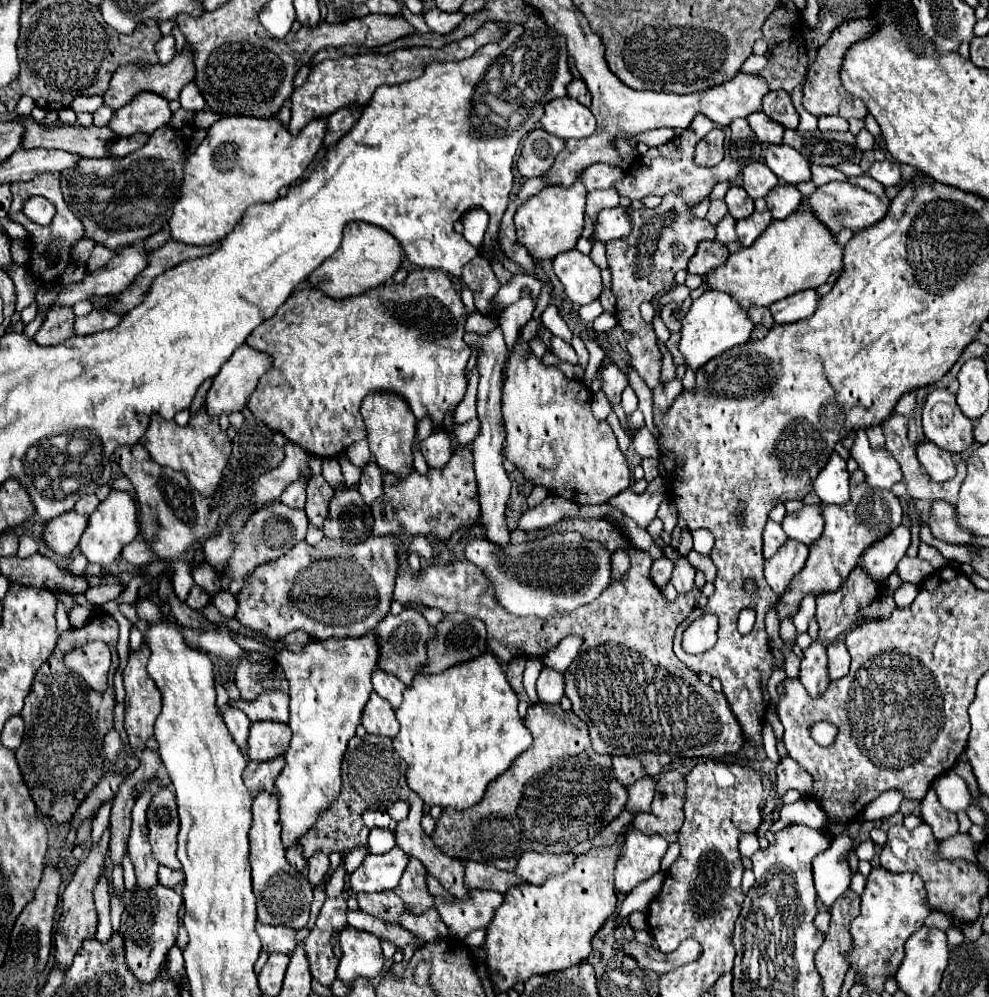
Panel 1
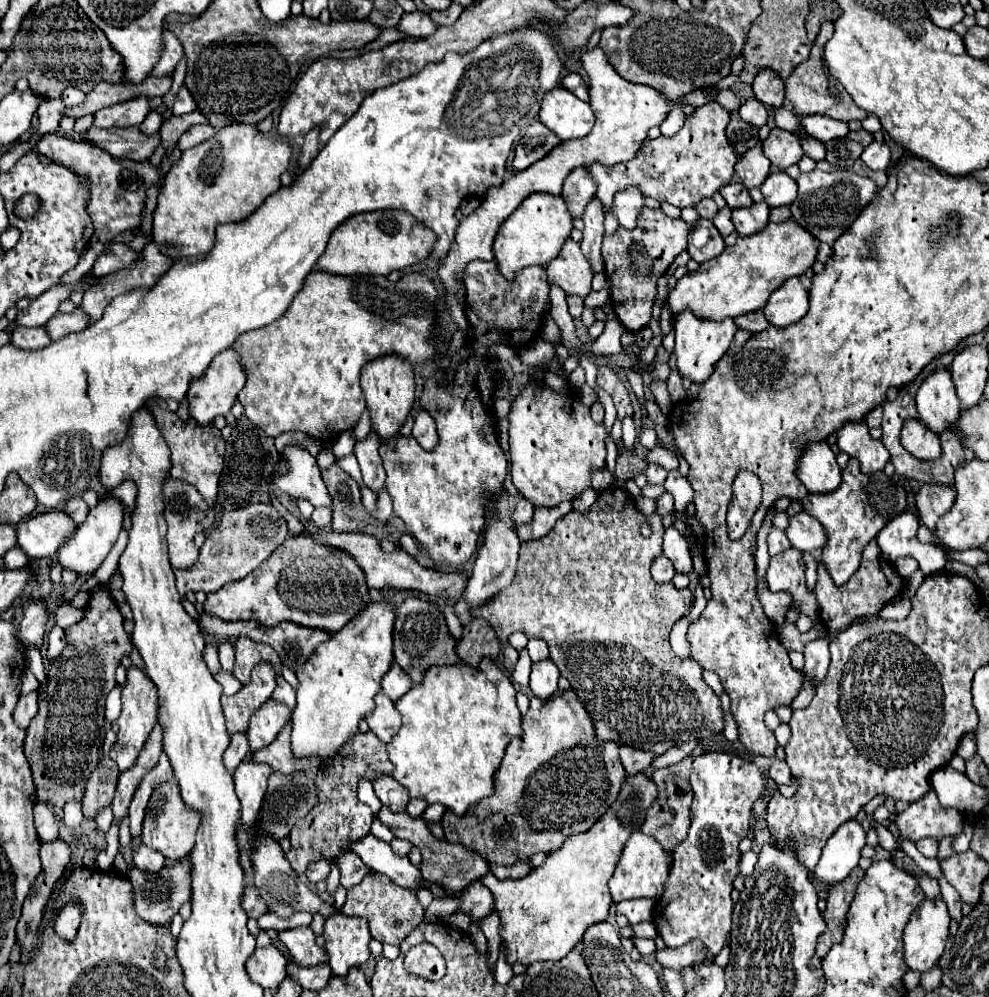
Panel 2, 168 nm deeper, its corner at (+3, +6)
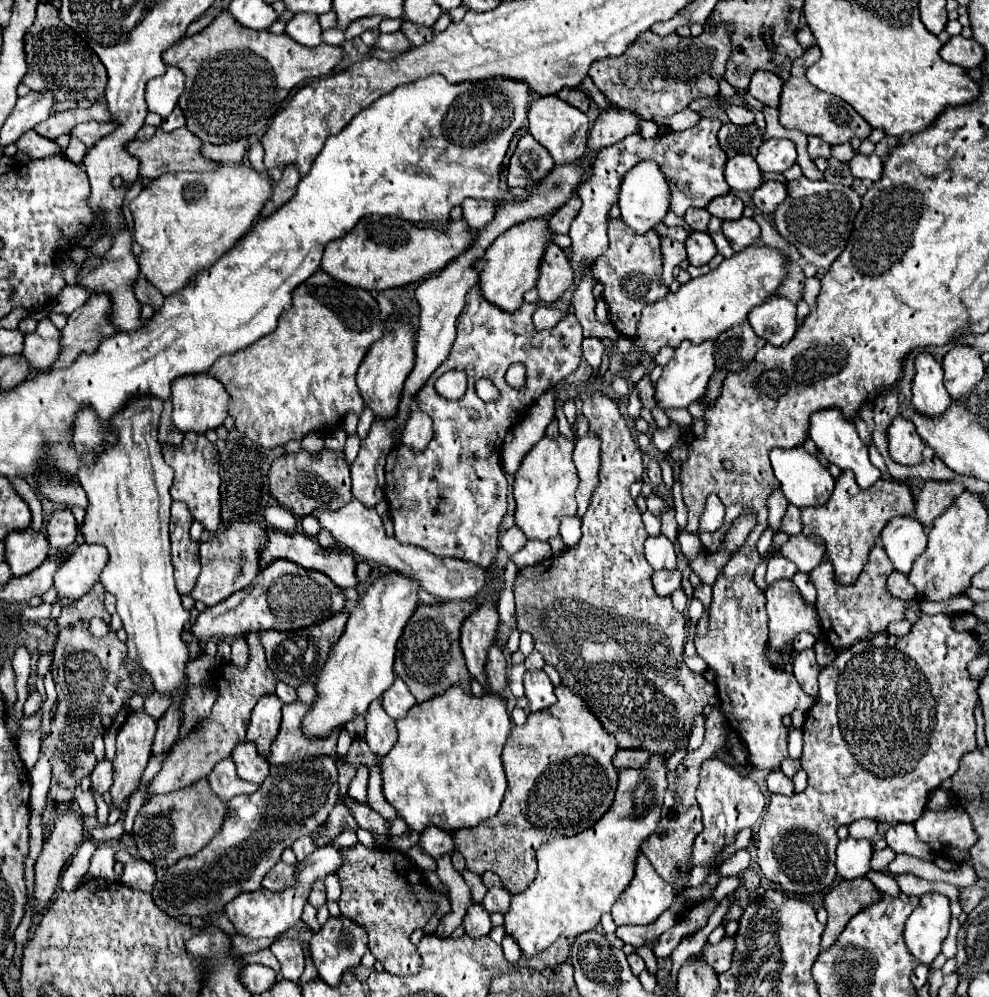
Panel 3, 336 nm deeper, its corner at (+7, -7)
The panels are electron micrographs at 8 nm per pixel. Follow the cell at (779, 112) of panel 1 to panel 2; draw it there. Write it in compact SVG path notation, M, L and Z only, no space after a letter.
M763 69L755 81L753 81L753 91L755 97L769 105L769 107L781 107L783 99L785 99L785 85L779 79L779 75L775 75L775 71L771 69Z

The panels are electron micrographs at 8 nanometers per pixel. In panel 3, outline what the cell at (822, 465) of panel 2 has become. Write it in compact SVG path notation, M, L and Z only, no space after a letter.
M801 446L791 448L791 450L773 448L769 458L771 458L771 466L773 466L773 472L775 472L775 478L779 480L781 490L783 490L785 498L791 504L795 504L799 508L821 506L821 504L825 504L831 498L833 486L835 486L835 480L833 480L831 472L815 456L805 452Z

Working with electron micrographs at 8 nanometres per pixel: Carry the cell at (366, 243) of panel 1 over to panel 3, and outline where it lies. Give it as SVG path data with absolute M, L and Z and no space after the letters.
M365 216L359 224L339 240L327 244L321 270L331 278L365 288L369 292L381 292L387 288L405 286L425 280L427 276L443 270L453 258L457 258L471 244L471 228L465 220L449 222L443 228L417 228L417 224L401 218Z

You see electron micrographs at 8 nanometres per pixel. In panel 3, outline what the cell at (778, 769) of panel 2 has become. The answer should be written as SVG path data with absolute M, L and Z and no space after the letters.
M781 770L769 772L769 776L767 776L767 786L769 786L769 792L783 794L783 796L793 796L793 782L791 782L791 778L787 778Z

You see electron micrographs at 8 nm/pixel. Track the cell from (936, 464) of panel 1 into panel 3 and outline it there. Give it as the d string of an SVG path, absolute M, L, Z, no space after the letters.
M895 418L889 426L889 454L895 462L913 466L923 462L923 448L925 442L917 434L915 426L911 420L905 418Z

